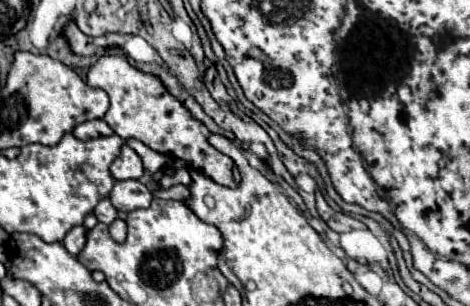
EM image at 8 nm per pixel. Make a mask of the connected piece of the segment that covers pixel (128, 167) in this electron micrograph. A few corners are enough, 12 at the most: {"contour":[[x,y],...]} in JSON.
{"contour":[[127,146],[111,164],[115,180],[141,178],[141,158]]}

